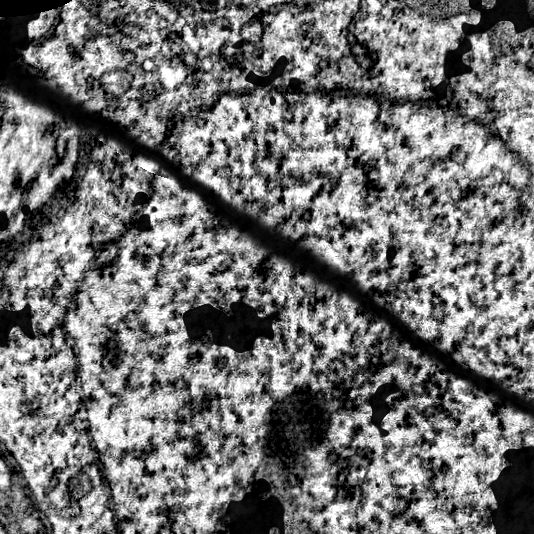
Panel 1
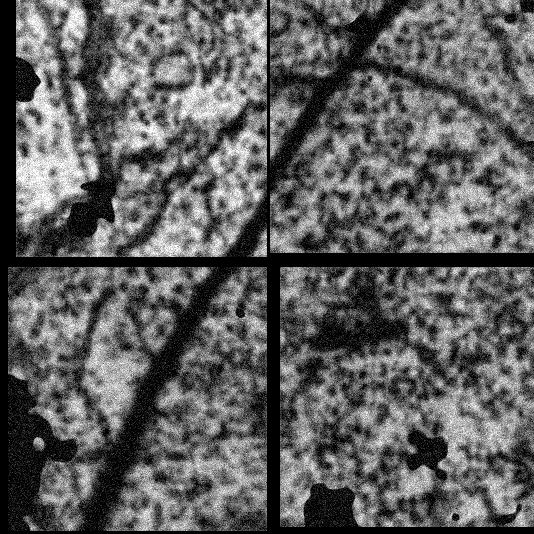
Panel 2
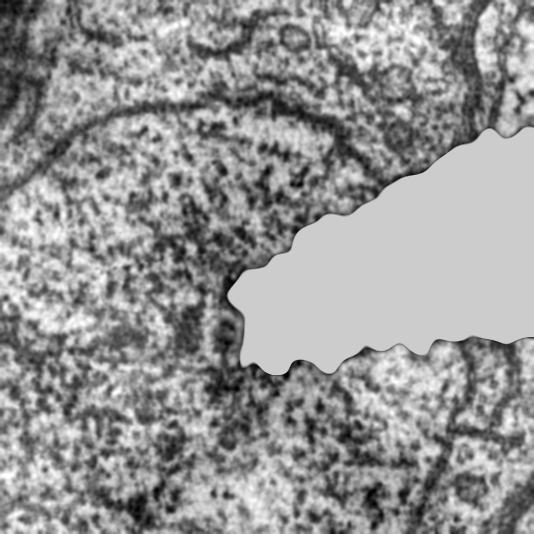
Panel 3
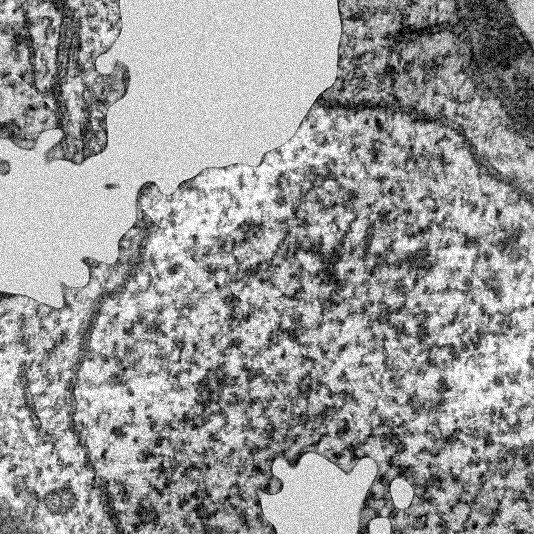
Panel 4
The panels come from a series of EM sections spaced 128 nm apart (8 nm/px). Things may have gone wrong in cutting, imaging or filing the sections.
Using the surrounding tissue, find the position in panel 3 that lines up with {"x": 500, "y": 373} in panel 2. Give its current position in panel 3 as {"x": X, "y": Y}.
{"x": 14, "y": 404}

